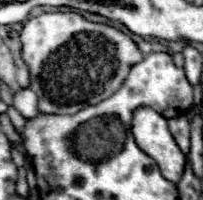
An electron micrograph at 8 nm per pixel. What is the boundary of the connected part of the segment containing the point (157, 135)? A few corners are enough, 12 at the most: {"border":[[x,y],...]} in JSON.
{"border":[[150,107],[132,115],[136,145],[178,183],[184,157],[166,119]]}

